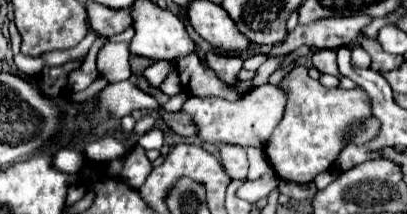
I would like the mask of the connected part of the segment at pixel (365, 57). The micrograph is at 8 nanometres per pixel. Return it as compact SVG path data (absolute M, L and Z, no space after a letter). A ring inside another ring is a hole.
M356 46L352 49L351 62L356 67L367 68L370 66L371 58L361 46Z

